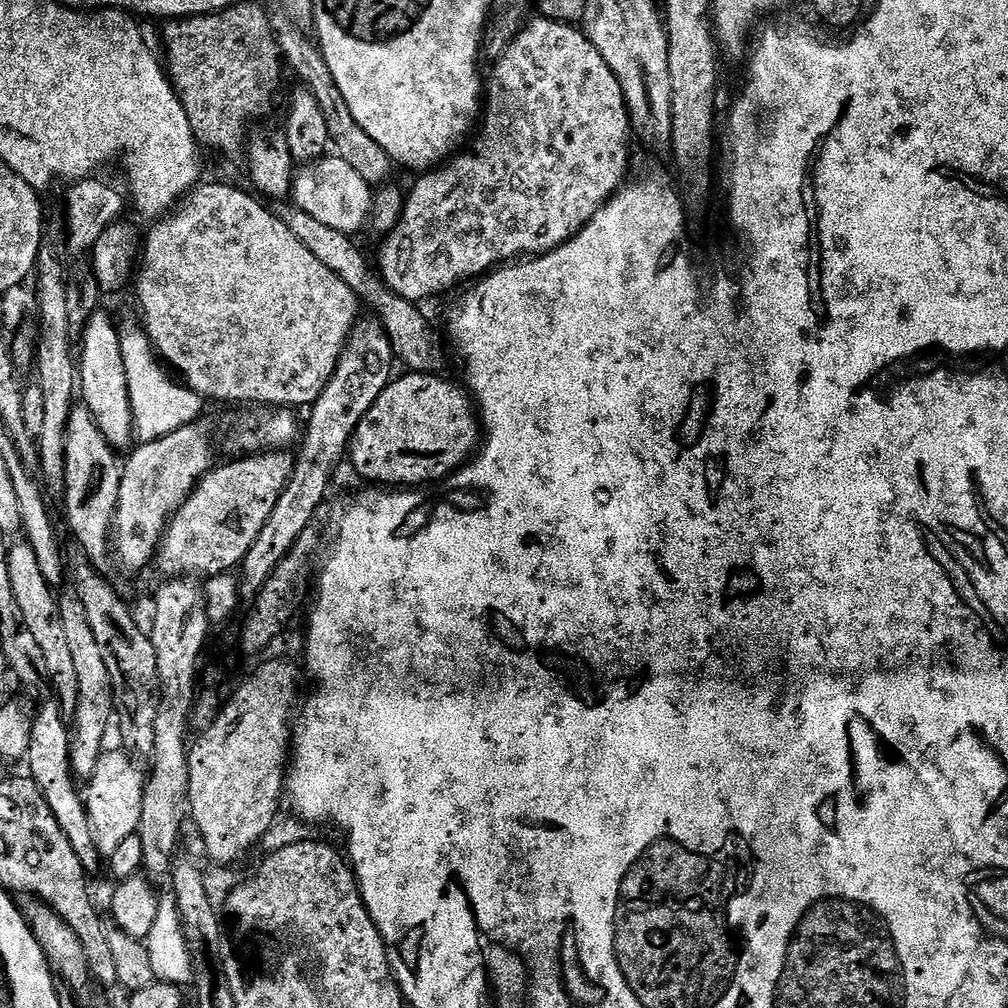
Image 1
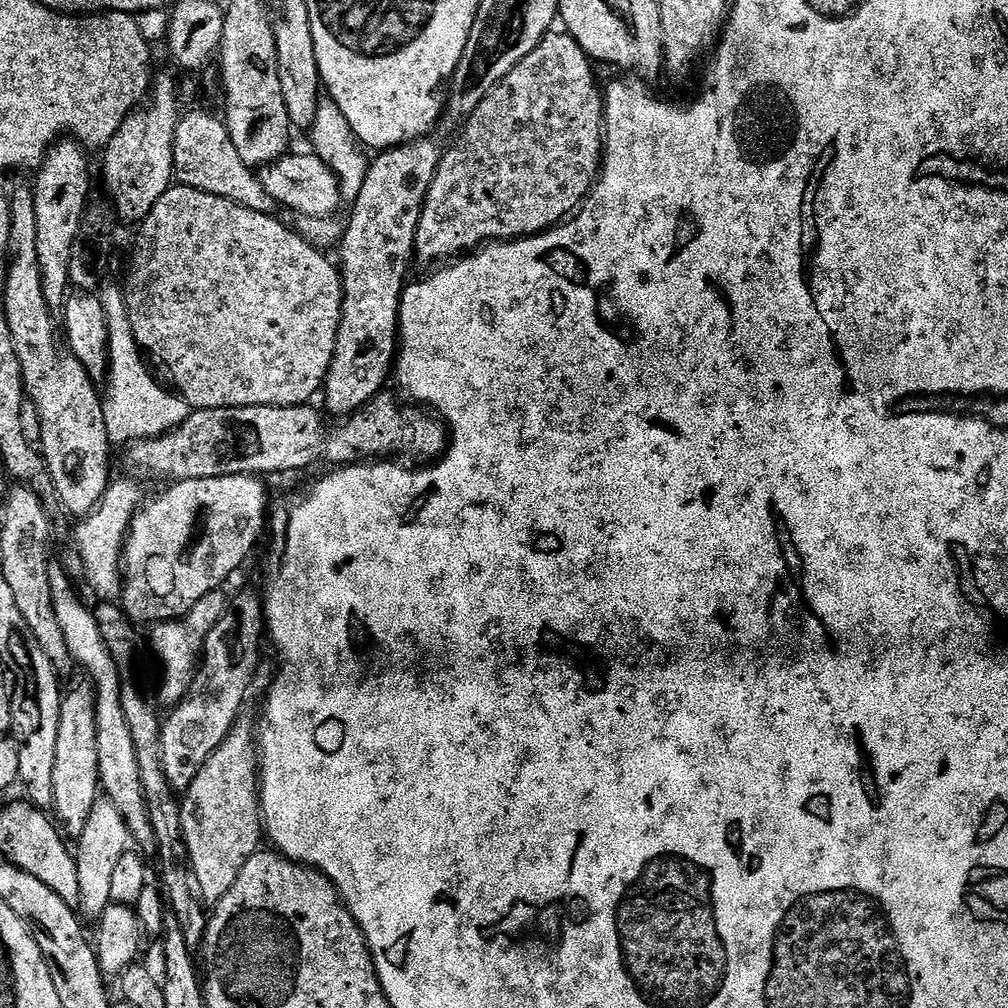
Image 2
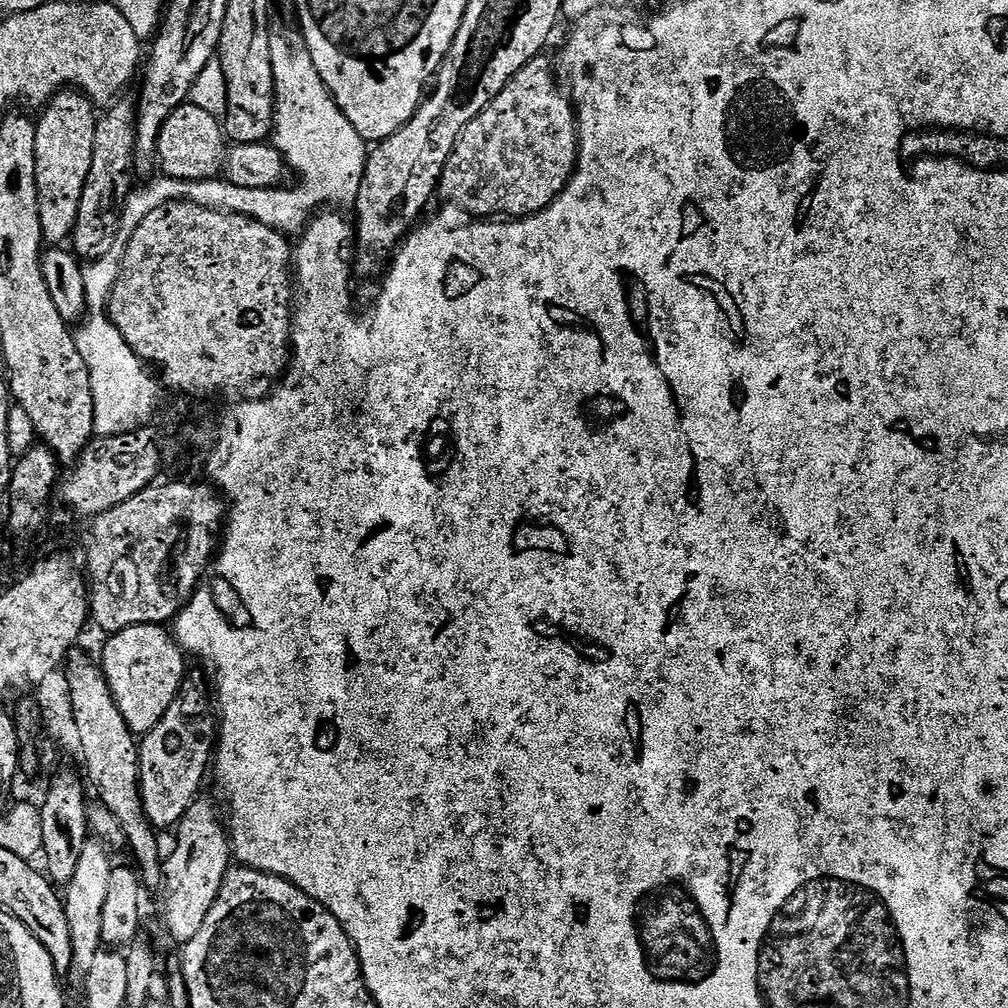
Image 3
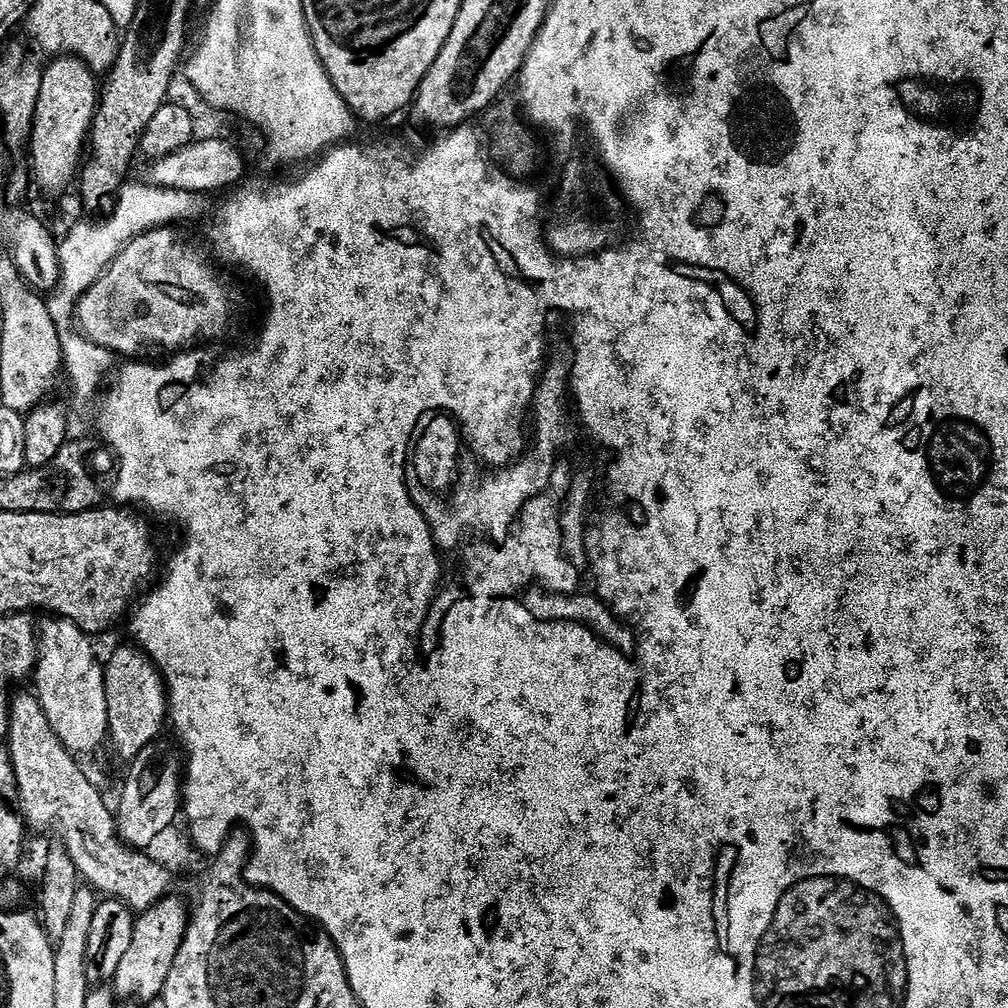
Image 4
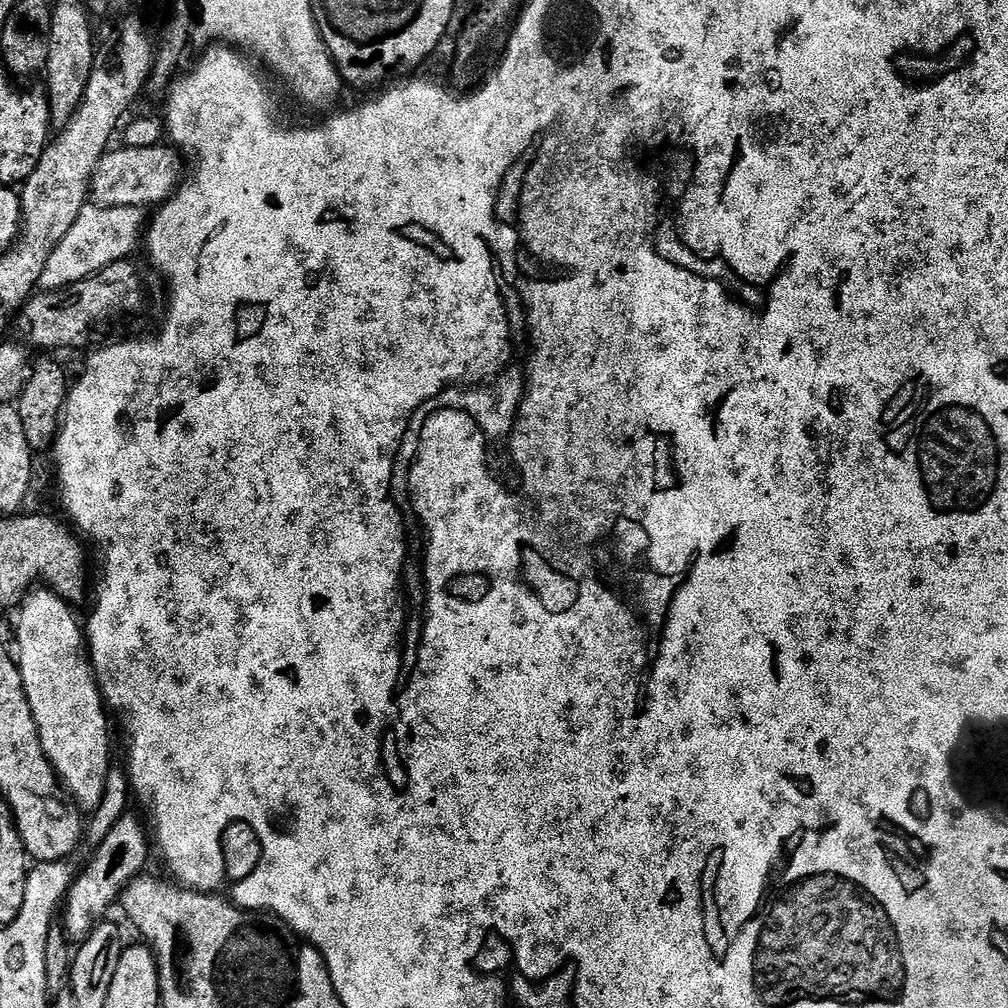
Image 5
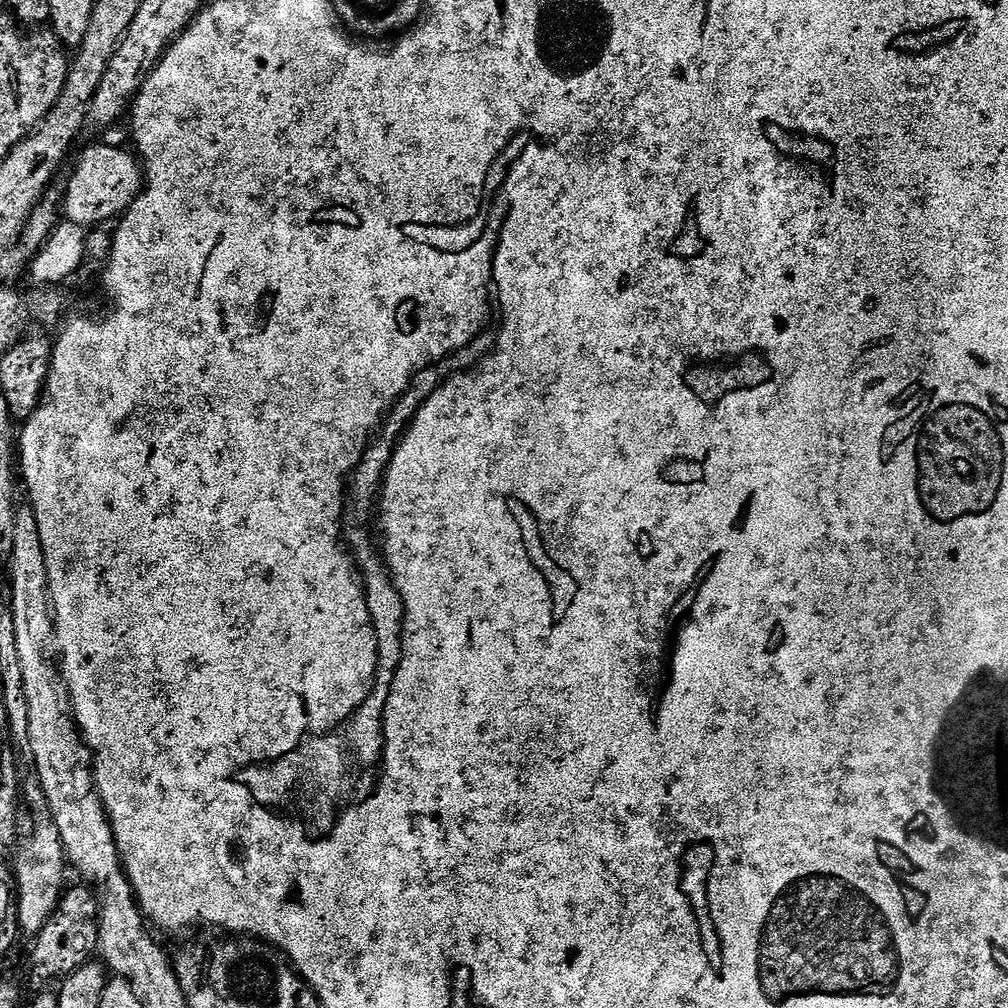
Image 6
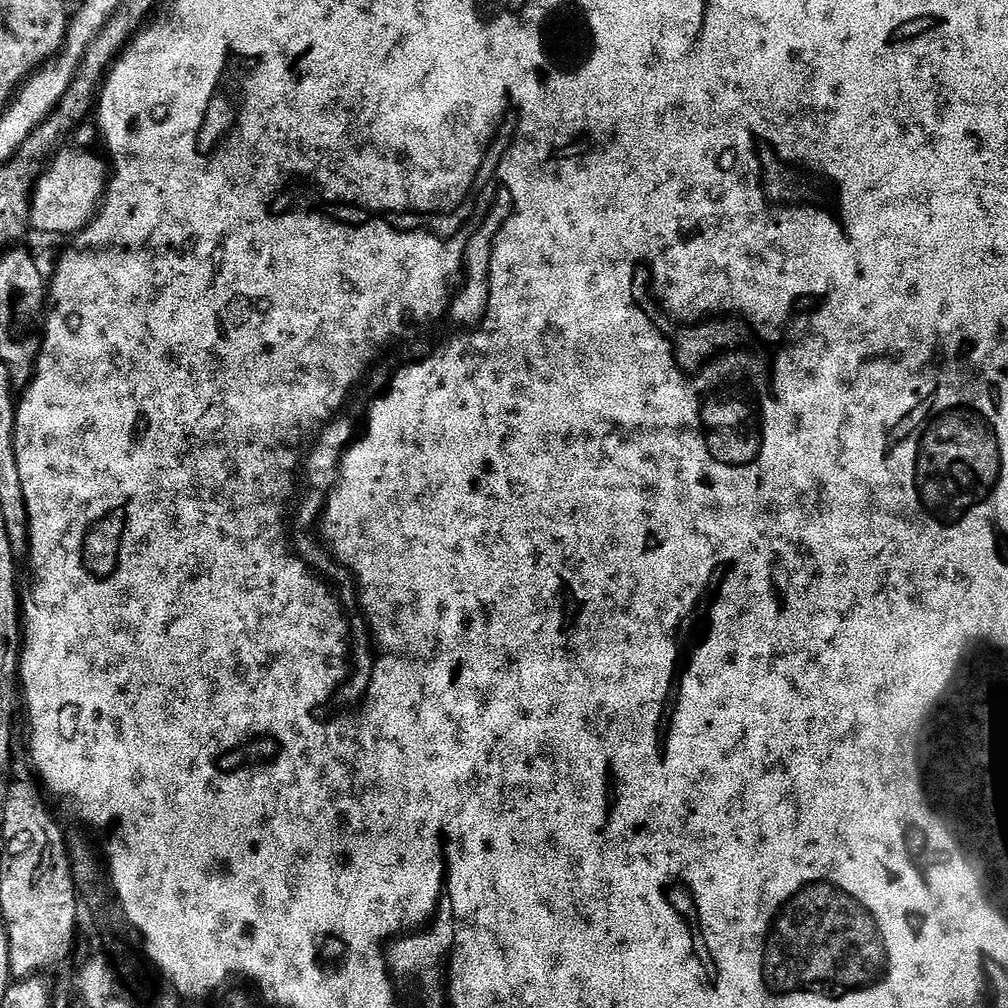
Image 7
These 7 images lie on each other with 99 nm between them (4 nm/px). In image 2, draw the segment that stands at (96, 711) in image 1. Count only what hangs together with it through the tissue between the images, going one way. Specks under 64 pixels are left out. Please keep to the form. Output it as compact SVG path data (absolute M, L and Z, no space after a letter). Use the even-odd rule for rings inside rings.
M80 688L63 697L58 718L58 747L54 753L54 802L51 811L61 833L79 838L87 819L101 795L96 737L96 702L91 691Z

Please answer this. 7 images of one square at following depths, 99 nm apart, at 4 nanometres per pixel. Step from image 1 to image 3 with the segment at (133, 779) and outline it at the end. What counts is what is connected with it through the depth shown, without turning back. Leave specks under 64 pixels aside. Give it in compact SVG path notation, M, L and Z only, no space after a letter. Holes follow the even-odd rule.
M89 842L78 858L78 870L63 893L66 922L70 922L70 942L74 946L72 972L82 978L94 966L94 958L102 950L102 910L106 907L106 894L110 887L110 874L114 861L108 857L109 849L100 842Z

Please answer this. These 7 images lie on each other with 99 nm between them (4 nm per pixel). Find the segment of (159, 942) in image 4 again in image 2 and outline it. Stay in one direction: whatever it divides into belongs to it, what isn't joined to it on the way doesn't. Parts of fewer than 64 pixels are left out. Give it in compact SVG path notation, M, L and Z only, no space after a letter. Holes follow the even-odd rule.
M247 718L237 720L222 746L206 758L198 778L183 793L180 813L192 876L205 905L214 906L238 882L242 866L261 847L258 736Z

